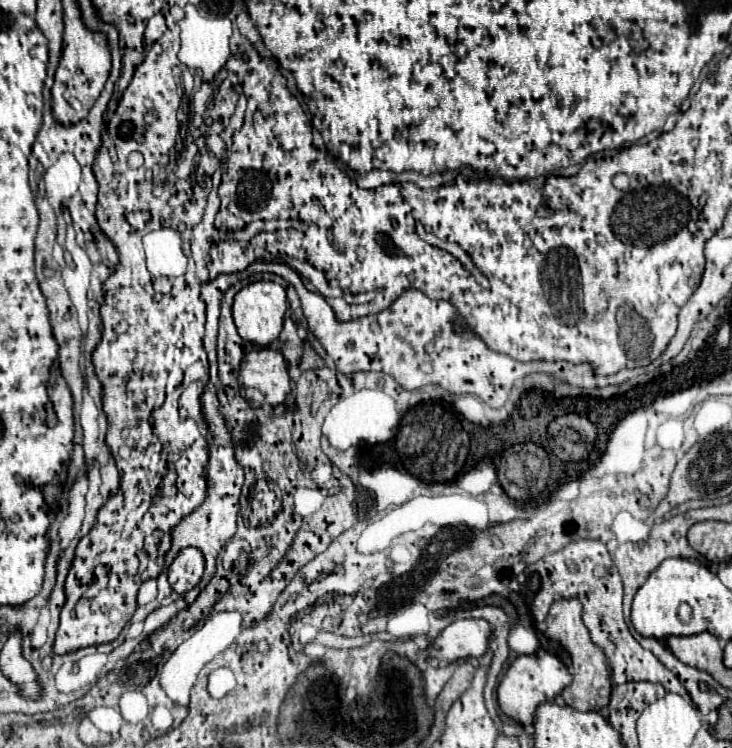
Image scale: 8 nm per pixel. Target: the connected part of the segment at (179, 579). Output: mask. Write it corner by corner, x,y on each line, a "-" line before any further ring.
184,548
168,568
168,582
176,594
192,590
204,574
204,556
198,548

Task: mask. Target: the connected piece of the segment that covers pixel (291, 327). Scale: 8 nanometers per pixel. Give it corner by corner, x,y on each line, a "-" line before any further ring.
286,316
286,320
284,320
284,330
280,332
280,338
278,338
278,348
280,348
280,352
282,352
282,356
286,358
288,364
292,364
292,366
300,364
302,338
298,336
296,324
292,322
290,316

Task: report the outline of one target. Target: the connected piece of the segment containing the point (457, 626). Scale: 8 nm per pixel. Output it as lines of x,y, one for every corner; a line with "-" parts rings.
454,620
430,642
430,656
440,660
440,666
462,658
480,658
488,650
492,628
486,620

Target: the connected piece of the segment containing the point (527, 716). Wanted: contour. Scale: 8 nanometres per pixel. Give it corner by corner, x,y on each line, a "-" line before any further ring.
538,648
536,654
528,654
528,656
518,656
510,668
506,670
504,678
500,680
498,686
498,702
500,702
500,710
514,718
516,722
520,722
524,726
526,732
532,732
532,724
534,724
534,712
542,702
550,700
550,694
560,694
568,684
572,682
572,676
568,672
568,668
552,654
548,654
546,650

